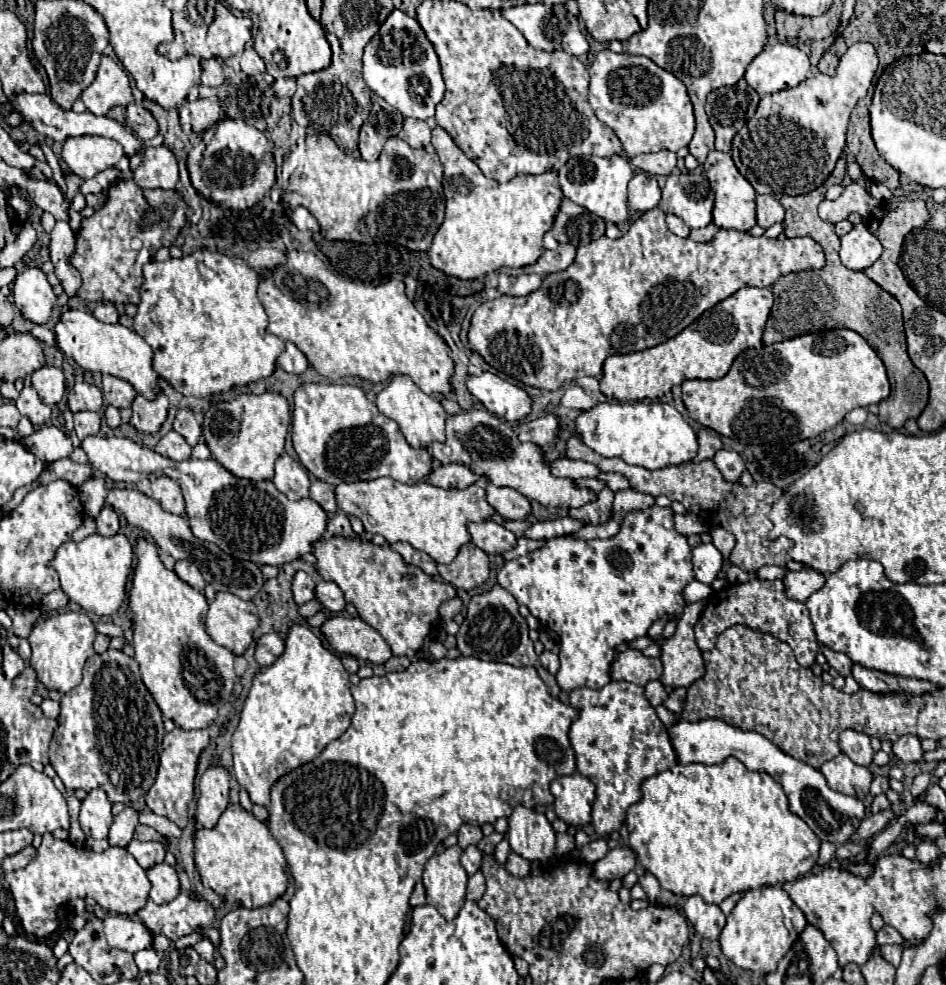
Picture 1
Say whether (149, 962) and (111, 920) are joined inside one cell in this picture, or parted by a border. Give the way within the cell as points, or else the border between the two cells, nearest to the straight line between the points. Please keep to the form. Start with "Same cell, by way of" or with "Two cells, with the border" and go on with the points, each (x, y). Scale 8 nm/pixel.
Two cells, with the border (133, 955), (136, 952), (139, 952), (140, 950), (145, 950), (146, 948), (152, 947)

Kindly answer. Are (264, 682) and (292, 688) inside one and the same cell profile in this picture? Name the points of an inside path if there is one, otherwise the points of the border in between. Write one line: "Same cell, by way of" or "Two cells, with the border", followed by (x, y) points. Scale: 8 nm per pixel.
Same cell, by way of (278, 680)

